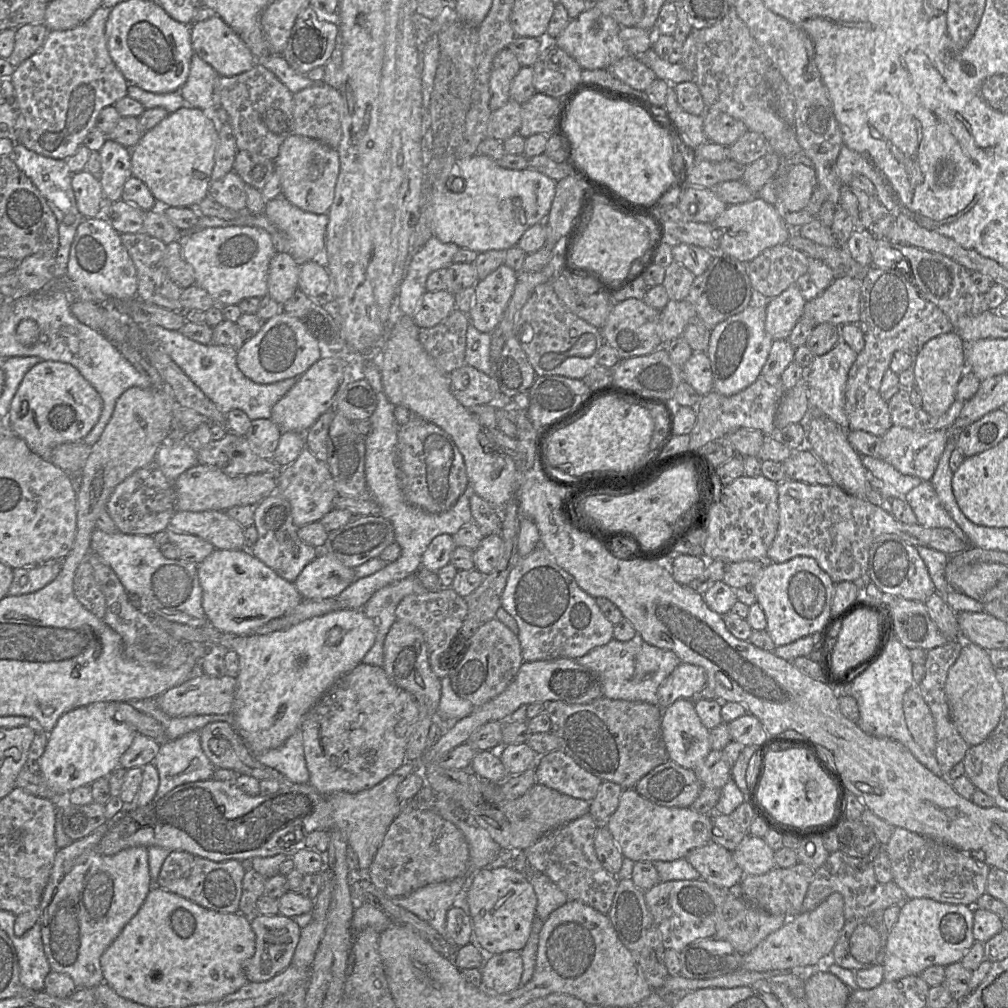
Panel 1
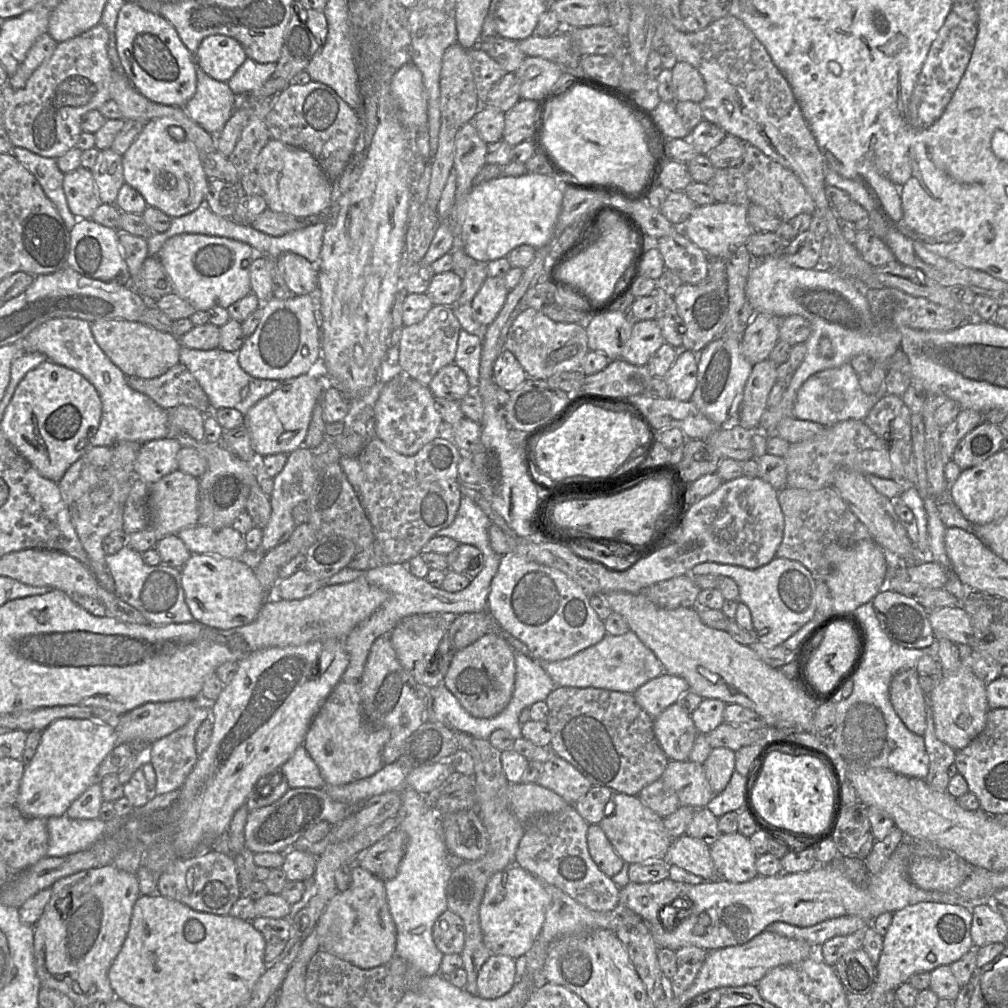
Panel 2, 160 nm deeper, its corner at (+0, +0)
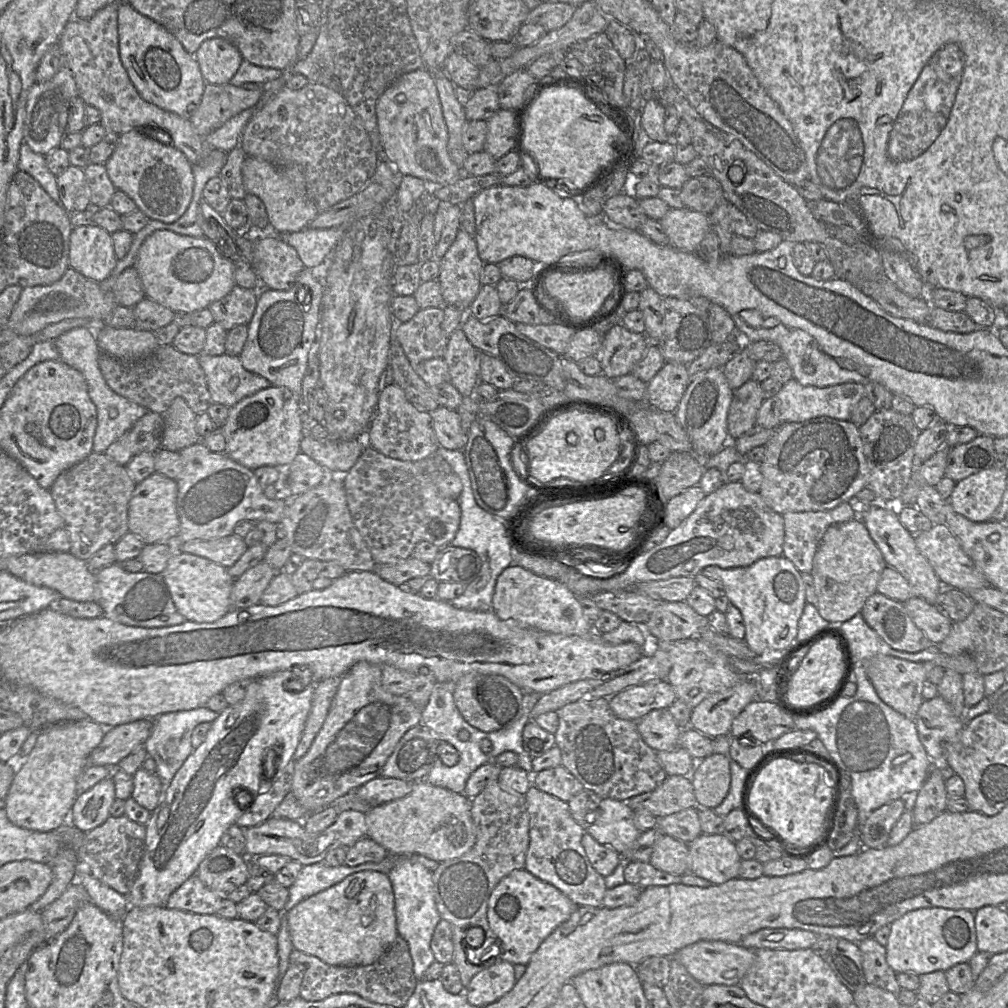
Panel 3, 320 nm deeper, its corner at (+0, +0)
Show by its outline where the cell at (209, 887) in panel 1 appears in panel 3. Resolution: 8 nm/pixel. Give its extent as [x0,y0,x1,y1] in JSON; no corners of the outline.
[165,874,222,915]

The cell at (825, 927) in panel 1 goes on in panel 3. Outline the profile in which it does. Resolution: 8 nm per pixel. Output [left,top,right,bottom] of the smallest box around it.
[671,940,754,986]

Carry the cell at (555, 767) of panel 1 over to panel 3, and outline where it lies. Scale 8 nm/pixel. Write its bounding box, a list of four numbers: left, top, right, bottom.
[532,765,584,802]

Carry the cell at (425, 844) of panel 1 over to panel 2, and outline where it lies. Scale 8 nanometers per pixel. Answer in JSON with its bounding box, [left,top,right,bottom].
[356,829,406,882]

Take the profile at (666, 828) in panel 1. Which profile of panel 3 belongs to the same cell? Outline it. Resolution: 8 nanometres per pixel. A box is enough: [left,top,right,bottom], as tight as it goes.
[585,798,640,856]

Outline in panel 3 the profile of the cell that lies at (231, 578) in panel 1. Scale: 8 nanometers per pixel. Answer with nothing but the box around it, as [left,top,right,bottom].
[161,551,234,623]

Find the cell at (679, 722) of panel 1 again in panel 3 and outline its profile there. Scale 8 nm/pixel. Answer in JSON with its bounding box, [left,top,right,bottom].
[636,709,682,751]

